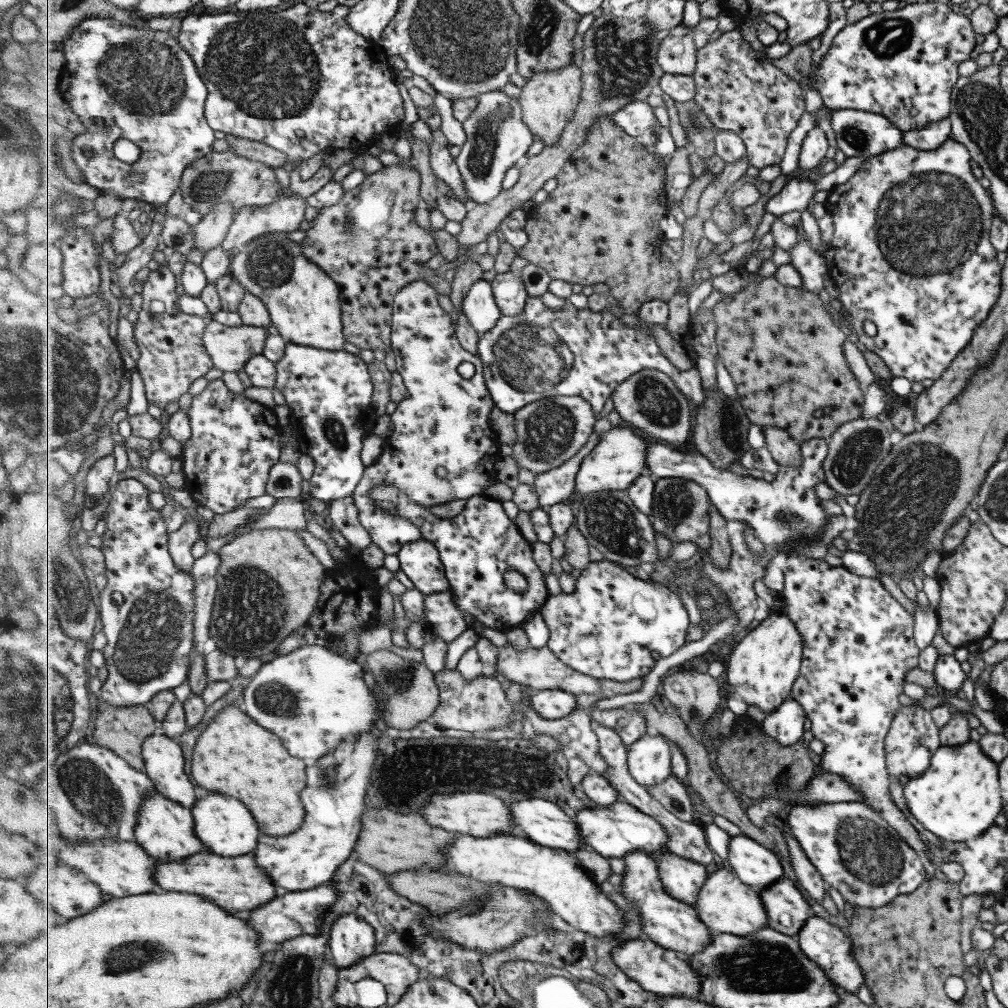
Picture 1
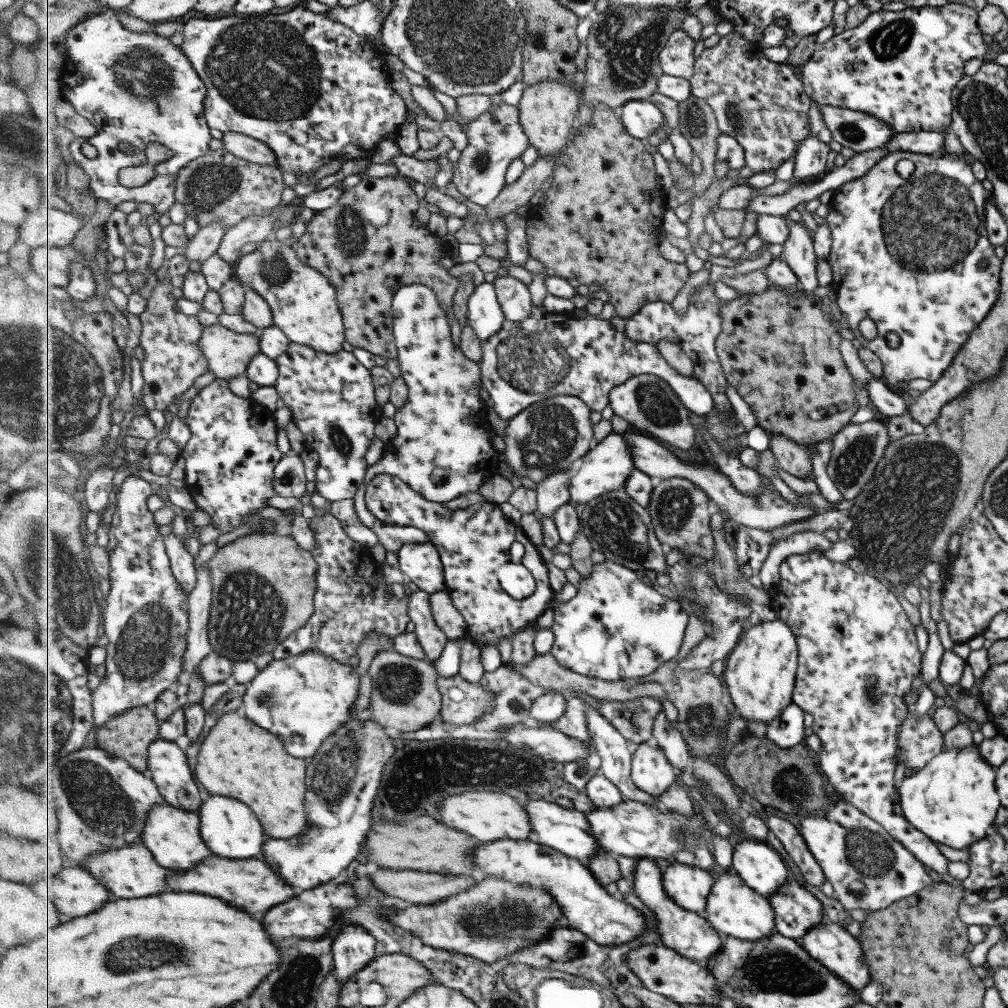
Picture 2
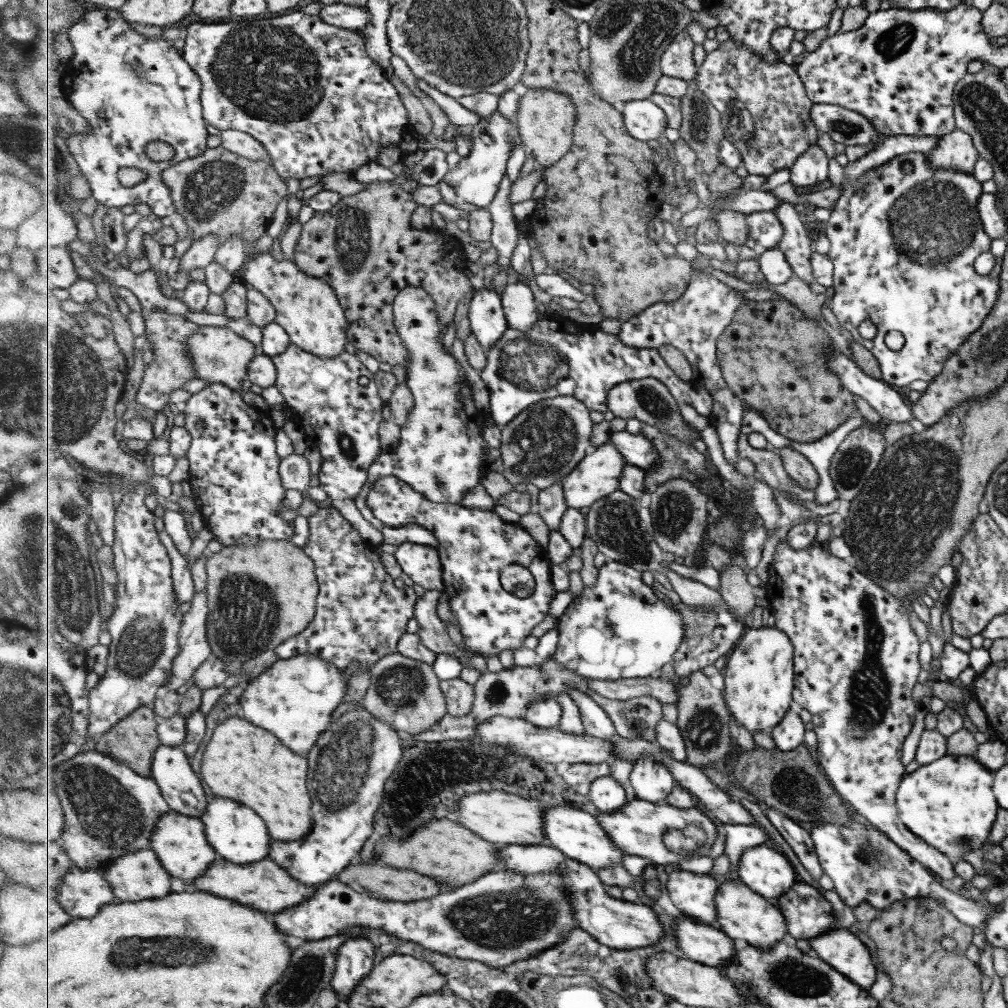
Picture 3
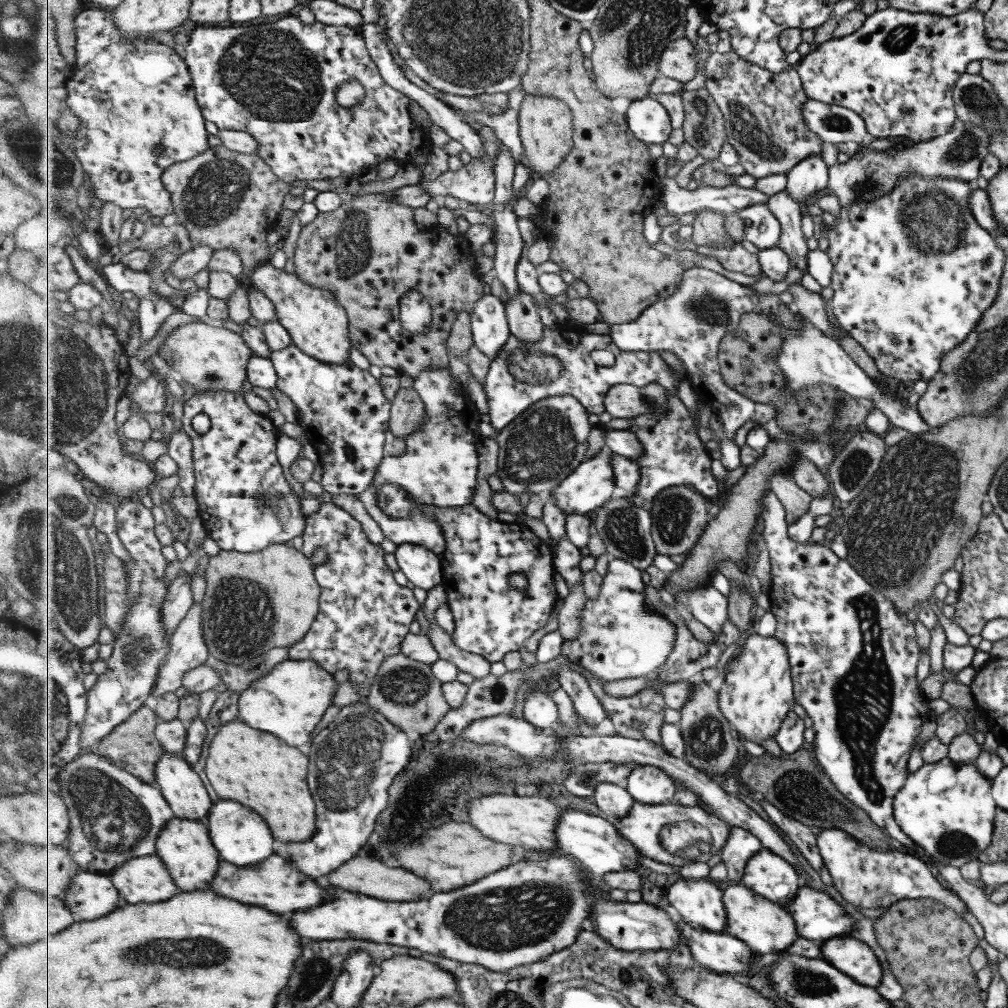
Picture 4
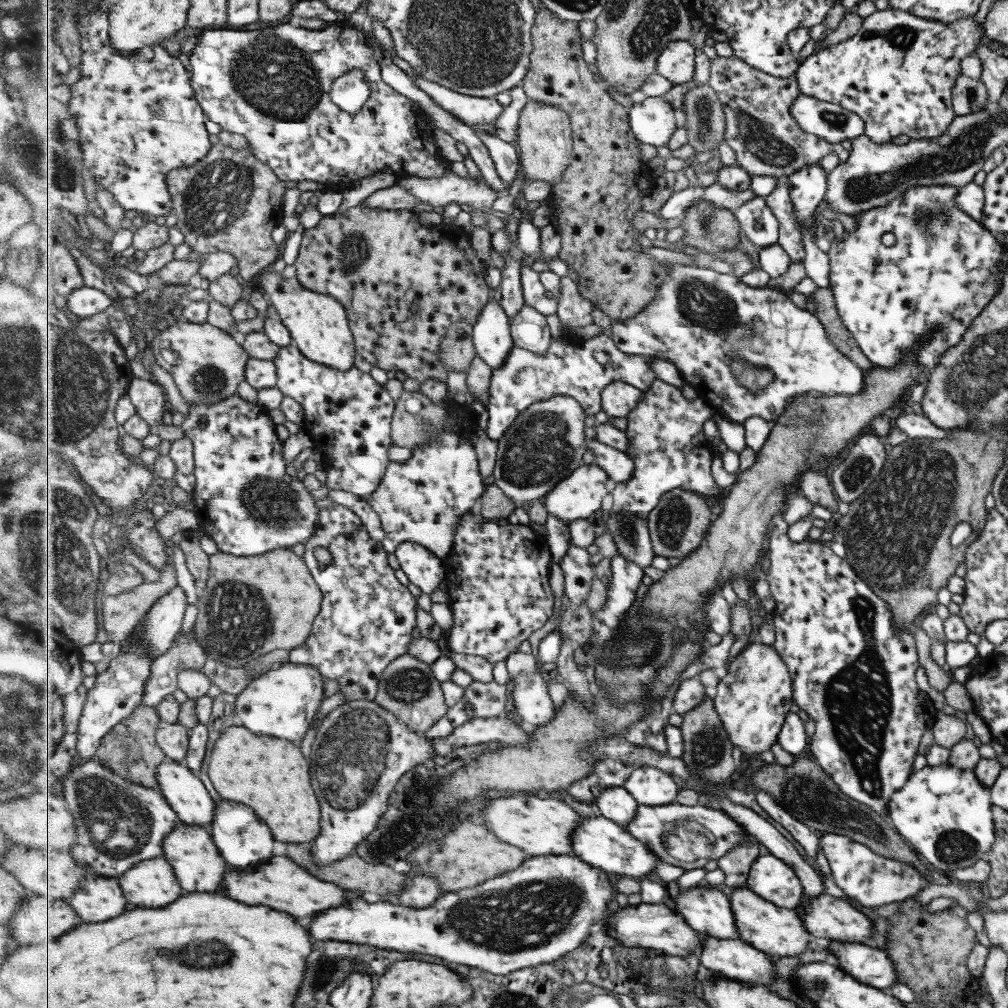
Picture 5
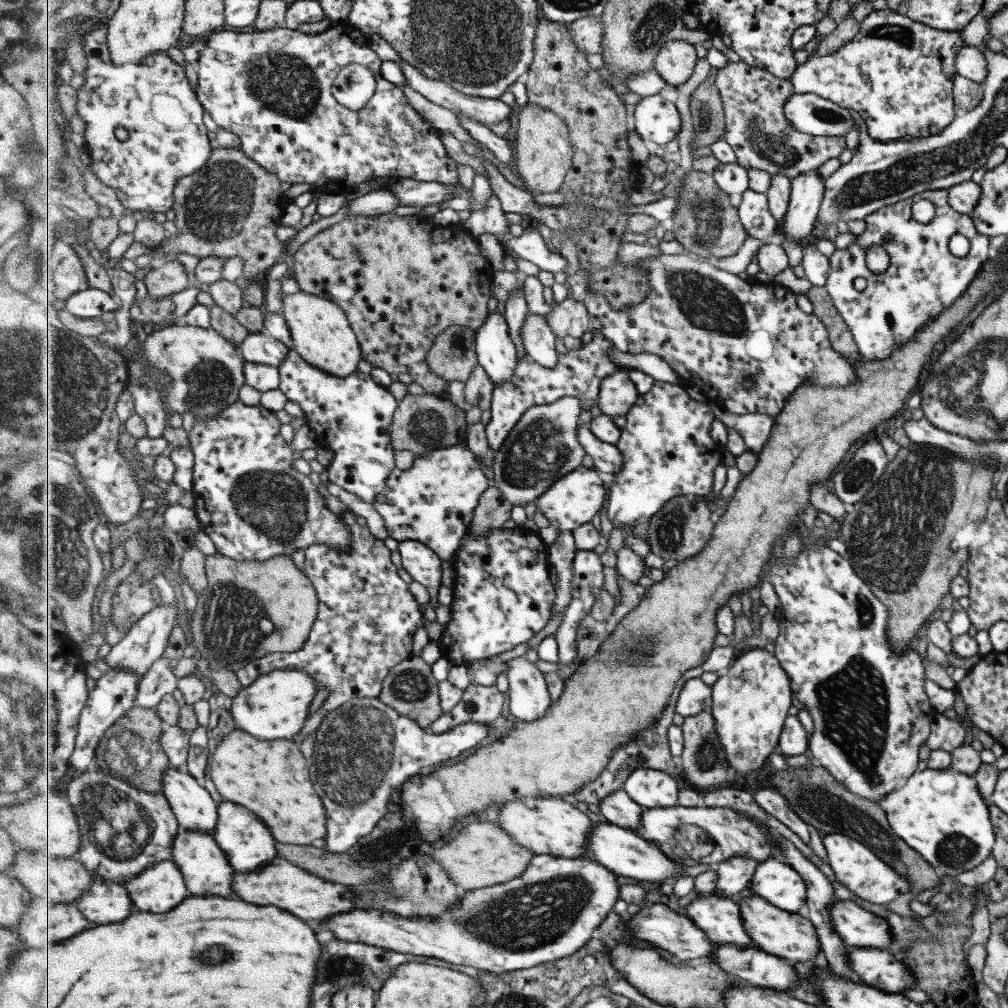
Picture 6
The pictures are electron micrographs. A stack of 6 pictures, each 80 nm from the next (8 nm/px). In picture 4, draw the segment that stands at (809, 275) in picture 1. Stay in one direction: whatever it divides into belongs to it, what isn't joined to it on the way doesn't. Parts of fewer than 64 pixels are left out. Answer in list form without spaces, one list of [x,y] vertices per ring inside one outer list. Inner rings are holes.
[[[787,190],[771,196],[768,205],[782,224],[782,235],[778,246],[790,256],[792,266],[801,269],[804,274],[808,251],[805,245],[806,234],[803,229],[805,209]]]

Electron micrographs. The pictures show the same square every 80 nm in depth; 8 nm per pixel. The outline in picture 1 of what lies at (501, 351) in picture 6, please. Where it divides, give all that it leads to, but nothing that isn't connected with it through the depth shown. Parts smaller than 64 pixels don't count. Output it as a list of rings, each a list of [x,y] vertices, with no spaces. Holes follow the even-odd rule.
[[[487,280],[473,284],[463,301],[462,310],[470,319],[471,326],[474,326],[481,335],[495,328],[503,316],[492,284]]]

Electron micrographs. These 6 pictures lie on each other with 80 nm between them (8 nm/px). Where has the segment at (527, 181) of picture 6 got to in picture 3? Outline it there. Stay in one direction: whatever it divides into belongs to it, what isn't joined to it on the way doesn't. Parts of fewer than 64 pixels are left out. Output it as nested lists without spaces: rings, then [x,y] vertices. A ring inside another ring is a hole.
[[[528,89],[519,99],[517,113],[518,132],[523,140],[524,146],[530,152],[533,152],[536,165],[549,169],[555,163],[559,163],[572,150],[575,138],[574,131],[576,130],[576,122],[578,121],[578,110],[569,95],[563,94],[561,91],[555,89]]]

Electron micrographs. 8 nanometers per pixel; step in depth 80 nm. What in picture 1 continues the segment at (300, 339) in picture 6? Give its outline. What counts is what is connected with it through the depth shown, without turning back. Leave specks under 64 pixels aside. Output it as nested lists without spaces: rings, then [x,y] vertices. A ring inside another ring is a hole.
[[[285,233],[262,234],[232,255],[230,275],[241,283],[246,291],[258,296],[267,305],[276,332],[289,342],[330,351],[345,348],[345,325],[341,308],[343,299],[340,296],[342,288],[320,265],[304,255],[302,241],[295,242],[285,236]]]

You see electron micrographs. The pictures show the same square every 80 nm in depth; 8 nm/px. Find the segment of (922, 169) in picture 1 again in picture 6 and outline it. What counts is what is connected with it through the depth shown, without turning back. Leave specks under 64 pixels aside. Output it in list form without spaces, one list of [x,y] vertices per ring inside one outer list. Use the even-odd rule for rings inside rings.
[[[933,189],[920,192],[913,197],[897,201],[895,204],[881,207],[864,218],[865,230],[855,235],[855,240],[843,249],[834,248],[828,258],[828,278],[824,287],[828,292],[833,306],[847,325],[851,338],[857,350],[861,353],[862,360],[885,360],[901,344],[908,342],[916,332],[929,320],[936,318],[955,299],[964,294],[965,289],[981,271],[982,264],[988,260],[987,248],[989,240],[980,235],[968,214],[955,212],[948,203],[946,189]],[[925,198],[934,208],[935,215],[927,223],[919,223],[911,217],[910,206],[915,199]],[[953,234],[961,234],[967,238],[969,249],[963,257],[949,253],[947,242]],[[891,235],[891,241],[883,241],[883,236]],[[876,244],[882,246],[889,257],[889,266],[881,274],[873,274],[865,264],[866,250]],[[863,278],[866,286],[863,290],[855,290],[853,279]]]

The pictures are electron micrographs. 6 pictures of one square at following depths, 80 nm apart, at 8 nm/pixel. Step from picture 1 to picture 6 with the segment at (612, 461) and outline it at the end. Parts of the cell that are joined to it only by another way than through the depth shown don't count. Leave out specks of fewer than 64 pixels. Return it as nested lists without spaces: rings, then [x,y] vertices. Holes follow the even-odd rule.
[[[581,465],[569,475],[561,478],[561,481],[553,484],[553,487],[549,488],[549,491],[545,492],[545,495],[541,495],[540,499],[535,502],[550,523],[547,528],[538,532],[546,545],[551,547],[557,542],[556,538],[559,538],[560,530],[574,531],[582,524],[596,523],[597,516],[605,504],[603,500],[607,496],[607,490],[597,471],[598,469],[595,467],[587,468],[587,466]]]

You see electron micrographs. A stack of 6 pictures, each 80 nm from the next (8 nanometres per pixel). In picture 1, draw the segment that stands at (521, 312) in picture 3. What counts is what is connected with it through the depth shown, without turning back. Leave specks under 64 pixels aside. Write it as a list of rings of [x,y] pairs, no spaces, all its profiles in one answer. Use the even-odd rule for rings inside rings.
[[[497,274],[491,282],[497,304],[505,316],[517,316],[527,304],[528,290],[520,274]]]

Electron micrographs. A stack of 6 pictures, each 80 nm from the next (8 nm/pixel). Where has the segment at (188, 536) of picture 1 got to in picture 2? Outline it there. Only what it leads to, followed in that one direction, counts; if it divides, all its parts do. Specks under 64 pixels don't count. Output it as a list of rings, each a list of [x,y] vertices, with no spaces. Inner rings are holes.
[[[170,534],[166,536],[165,540],[175,578],[189,595],[196,587],[198,579],[195,570],[195,558],[189,554],[189,550],[185,548],[185,543],[179,536]]]

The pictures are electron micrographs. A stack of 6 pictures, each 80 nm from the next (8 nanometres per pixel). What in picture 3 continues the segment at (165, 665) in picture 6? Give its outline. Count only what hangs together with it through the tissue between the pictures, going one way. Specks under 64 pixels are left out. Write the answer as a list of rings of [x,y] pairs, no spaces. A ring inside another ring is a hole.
[[[207,588],[195,593],[191,607],[183,616],[181,625],[181,652],[175,659],[172,675],[163,691],[176,690],[191,681],[197,669],[213,654],[208,641],[207,616],[209,616]]]

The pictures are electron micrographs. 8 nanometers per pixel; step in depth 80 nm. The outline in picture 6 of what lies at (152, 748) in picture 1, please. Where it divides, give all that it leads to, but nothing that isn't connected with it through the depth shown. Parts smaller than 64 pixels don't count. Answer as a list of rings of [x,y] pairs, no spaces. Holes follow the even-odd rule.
[[[171,766],[164,774],[163,793],[180,821],[181,832],[212,834],[219,819],[219,804],[196,777]]]

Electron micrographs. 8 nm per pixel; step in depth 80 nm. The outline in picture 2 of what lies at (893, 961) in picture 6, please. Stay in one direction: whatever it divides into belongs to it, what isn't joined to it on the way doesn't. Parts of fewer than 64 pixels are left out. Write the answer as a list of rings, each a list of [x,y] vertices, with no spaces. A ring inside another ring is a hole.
[[[821,922],[807,929],[804,936],[805,952],[813,957],[820,965],[825,966],[832,974],[836,974],[841,981],[849,985],[855,992],[859,992],[869,984],[869,968],[865,965],[864,954],[861,953],[859,939],[849,935],[842,925],[833,922]]]

